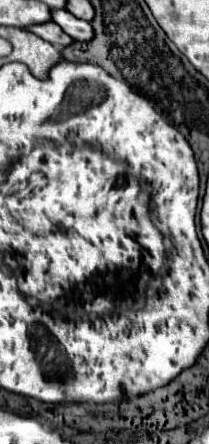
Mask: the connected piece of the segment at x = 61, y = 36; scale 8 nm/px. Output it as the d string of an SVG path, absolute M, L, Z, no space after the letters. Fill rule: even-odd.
M43 22L43 24L33 24L27 28L29 32L37 34L39 38L43 38L45 42L51 42L55 46L69 46L73 42L73 38L69 38L59 26L55 26L53 22Z

